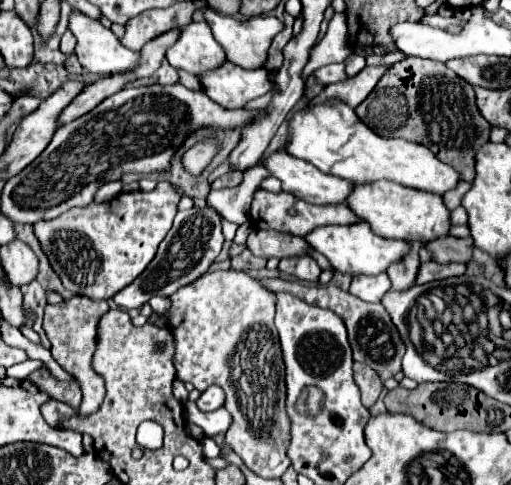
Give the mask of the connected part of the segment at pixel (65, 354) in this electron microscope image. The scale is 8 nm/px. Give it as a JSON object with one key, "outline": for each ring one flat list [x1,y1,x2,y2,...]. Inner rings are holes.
{"outline":[[72,296,68,300,64,300,62,304,47,304,44,310,43,329,52,344,50,352,52,358,72,376,76,376,76,380,80,382,82,388,82,404,78,408,78,412,82,416,88,416,92,412,96,412,104,399,104,382,102,378,98,378,98,374,94,374,90,362,94,356,94,320,98,324,98,320,110,310,108,302,90,302,90,298,82,298,82,296]]}

